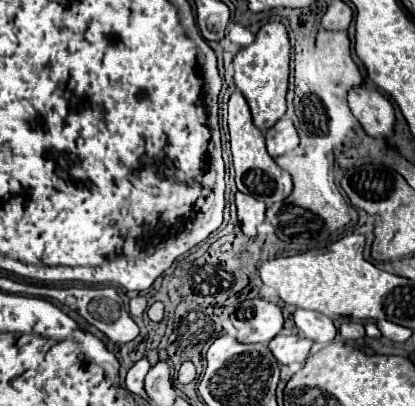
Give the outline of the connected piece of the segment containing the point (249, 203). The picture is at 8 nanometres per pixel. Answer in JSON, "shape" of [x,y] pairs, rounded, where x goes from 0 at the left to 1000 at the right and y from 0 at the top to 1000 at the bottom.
{"shape":[[[569,473],[569,512],[573,512],[573,542],[583,557],[583,571],[593,581],[617,581],[617,562],[636,547],[641,502],[598,478]]]}

